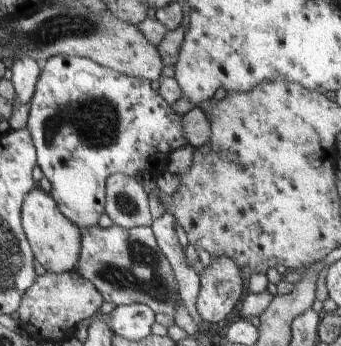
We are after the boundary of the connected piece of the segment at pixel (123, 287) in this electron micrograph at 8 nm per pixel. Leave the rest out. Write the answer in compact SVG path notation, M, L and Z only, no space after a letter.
M114 224L106 229L97 225L83 230L77 271L98 287L105 302L116 307L140 302L149 305L155 314L164 313L173 317L181 301L173 267L162 254L151 226L128 229Z

